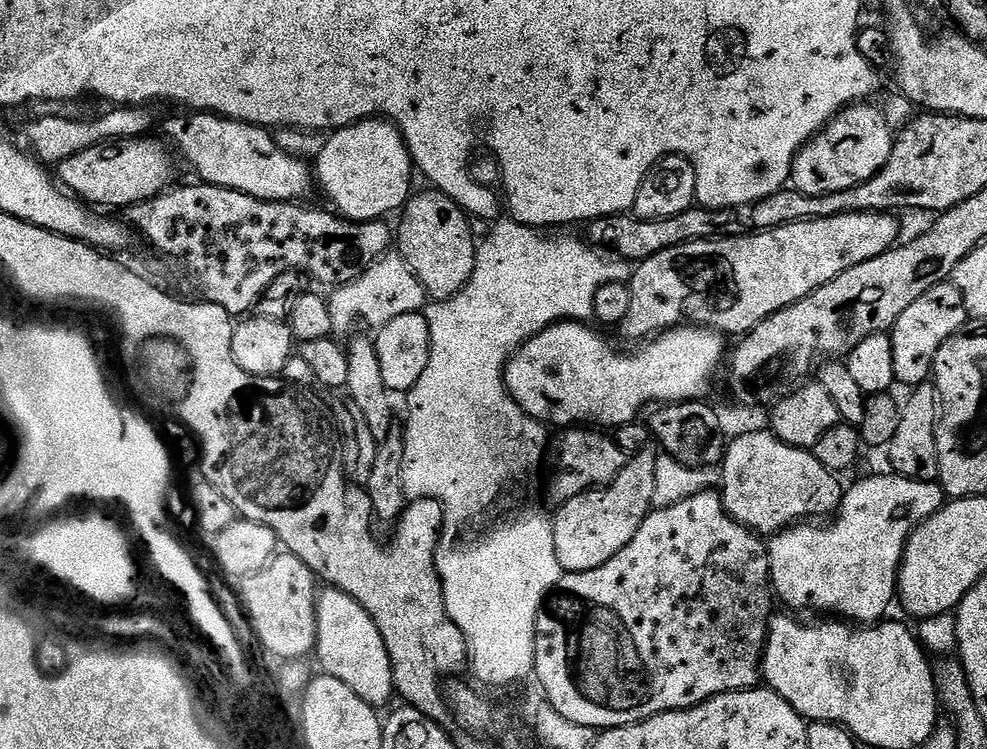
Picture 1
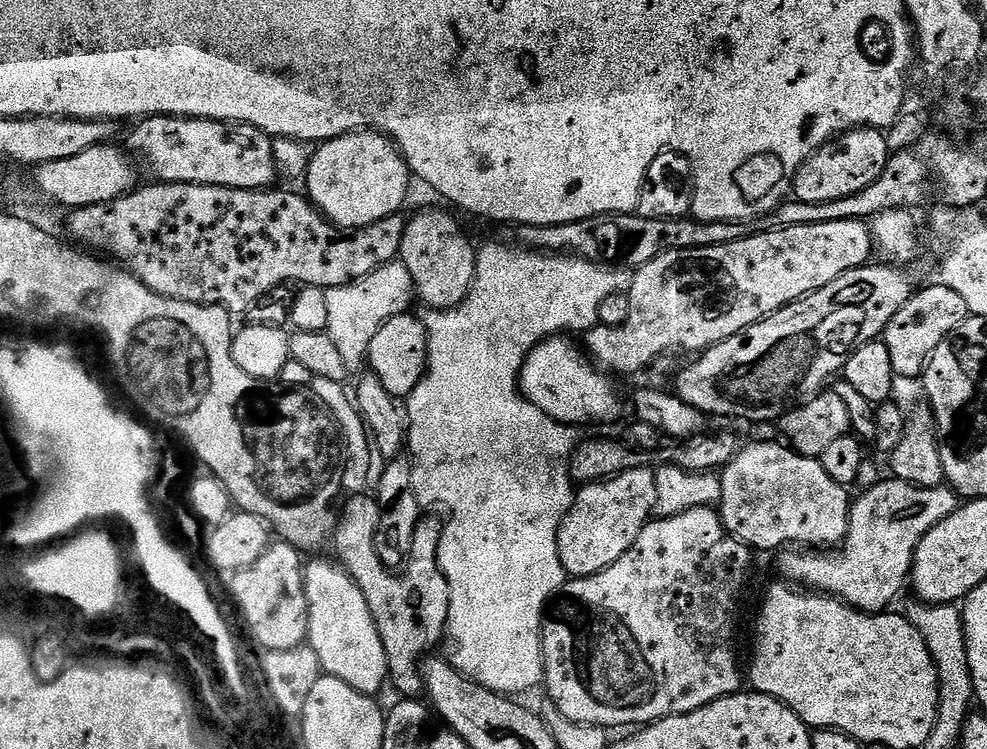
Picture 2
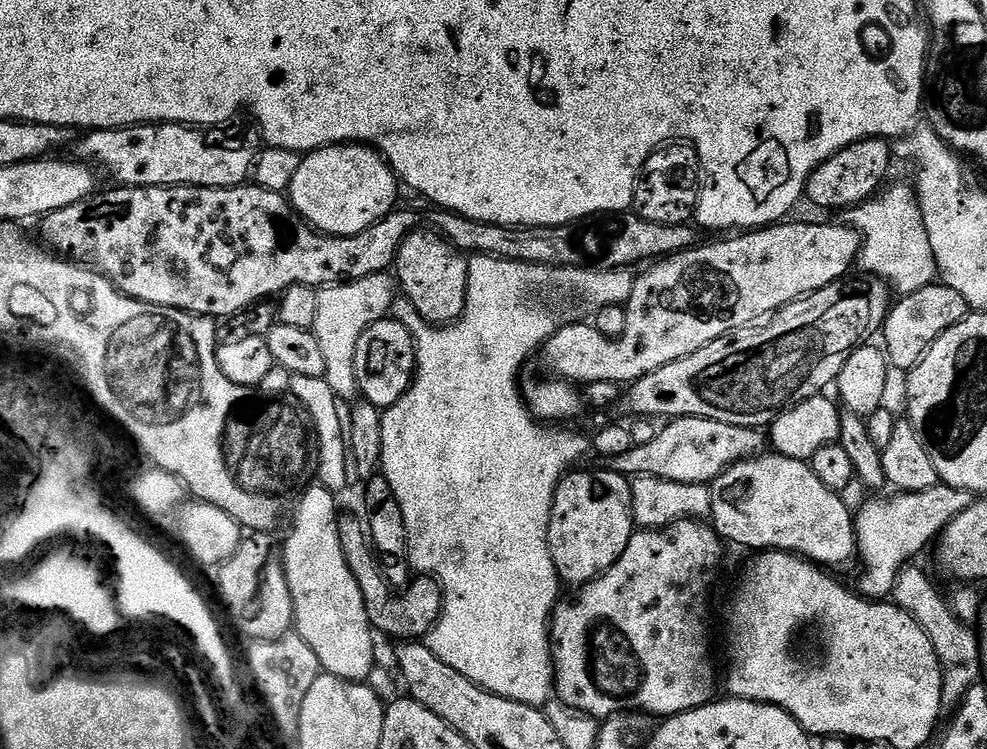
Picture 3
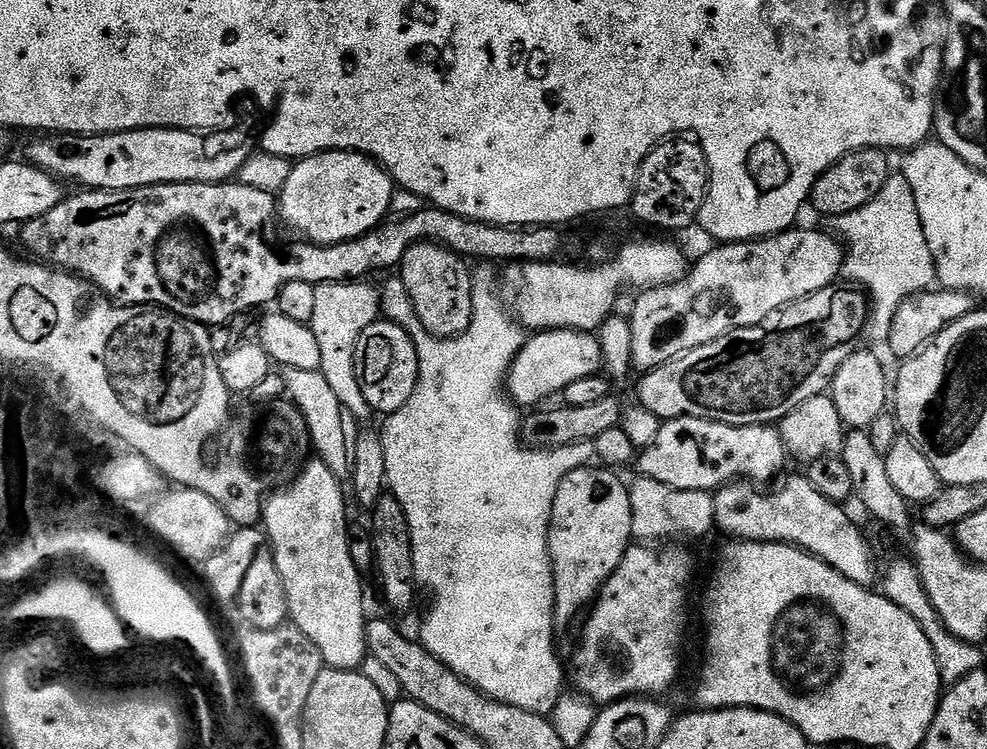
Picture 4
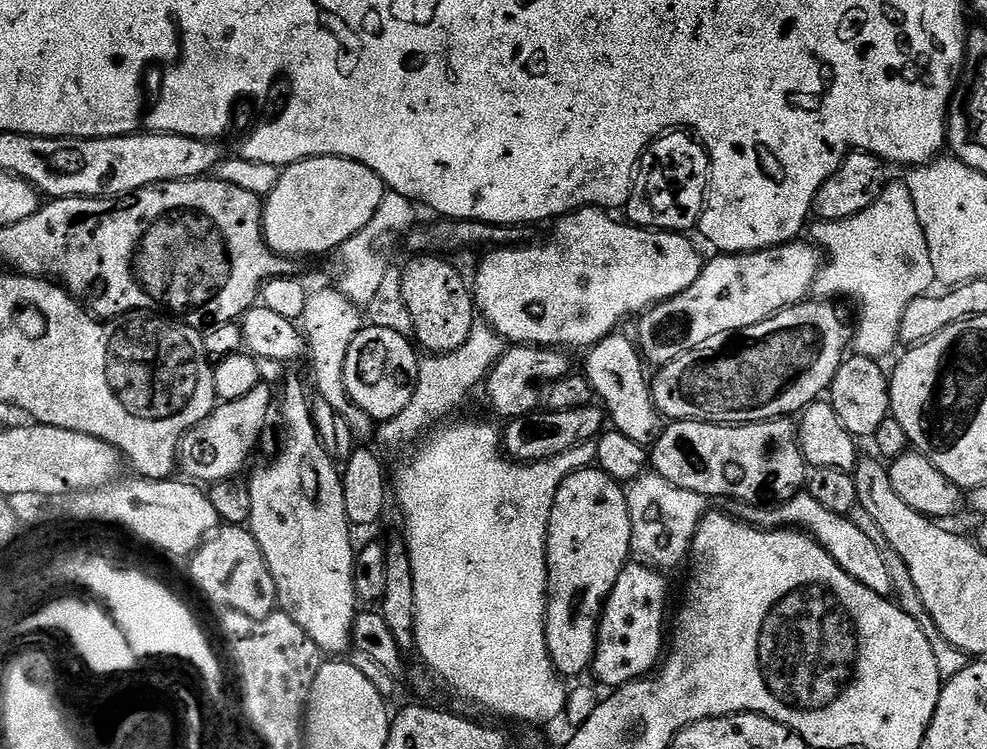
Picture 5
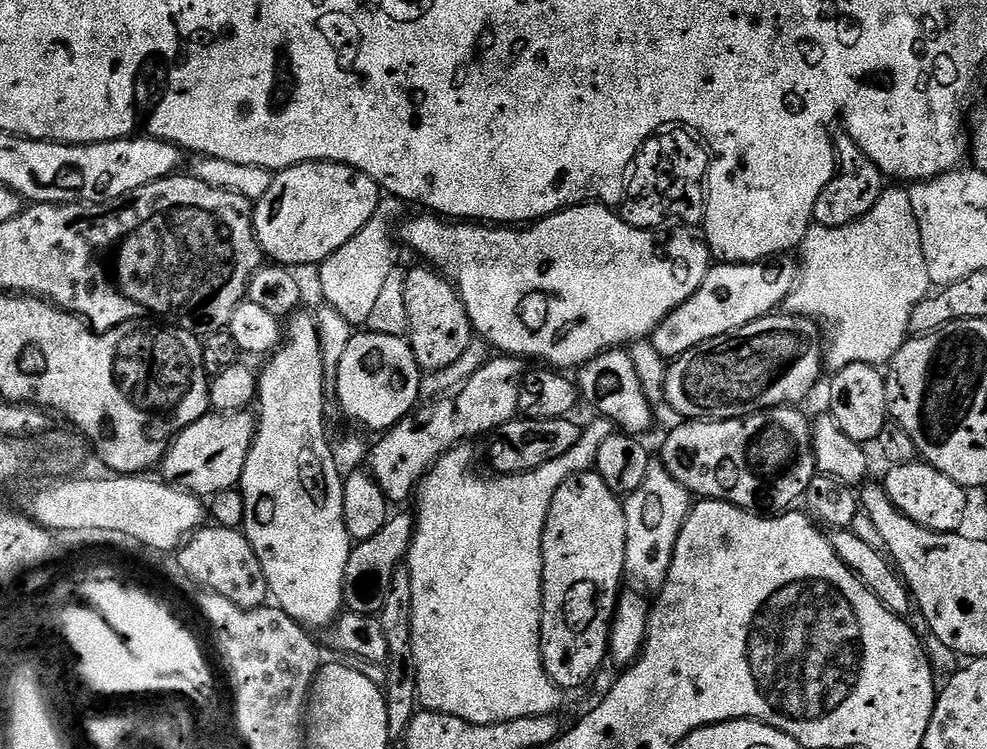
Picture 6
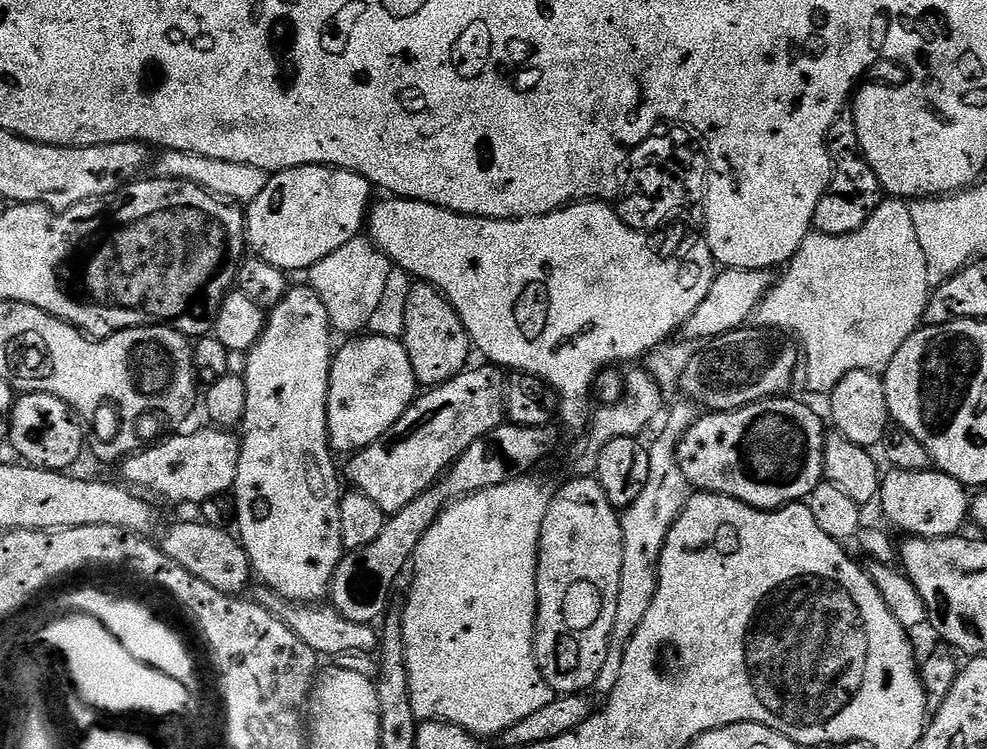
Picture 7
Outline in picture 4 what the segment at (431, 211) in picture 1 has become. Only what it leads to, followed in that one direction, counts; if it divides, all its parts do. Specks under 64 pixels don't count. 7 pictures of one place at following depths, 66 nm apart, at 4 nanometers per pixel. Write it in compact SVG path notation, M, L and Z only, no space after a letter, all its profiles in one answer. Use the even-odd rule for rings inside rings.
M415 244L406 250L398 266L398 277L406 286L414 310L422 326L432 336L451 338L461 336L470 326L474 302L472 301L473 269L468 269L456 253L440 244Z

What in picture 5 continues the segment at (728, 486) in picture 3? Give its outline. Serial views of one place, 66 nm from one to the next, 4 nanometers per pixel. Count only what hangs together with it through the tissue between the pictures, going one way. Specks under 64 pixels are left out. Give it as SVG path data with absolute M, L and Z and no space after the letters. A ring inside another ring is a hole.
M801 494L785 500L773 512L767 512L764 506L748 506L743 510L743 519L753 526L787 526L793 530L803 530L821 544L822 547L830 554L830 558L834 558L834 562L838 562L838 566L842 566L842 570L846 570L846 574L850 574L850 578L854 578L862 586L866 586L866 590L874 590L874 594L879 596L891 597L893 595L890 575L884 560L881 559L881 553L878 551L869 539L868 535L862 534L858 530L858 526L848 520L847 516L839 516L830 510L826 510L826 506L814 502L814 498L807 494Z

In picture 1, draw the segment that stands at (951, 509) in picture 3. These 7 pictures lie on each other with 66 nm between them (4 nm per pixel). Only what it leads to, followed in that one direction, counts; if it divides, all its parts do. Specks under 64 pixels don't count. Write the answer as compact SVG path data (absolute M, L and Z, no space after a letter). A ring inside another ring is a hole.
M869 476L857 479L852 489L840 497L840 507L831 522L819 528L816 522L801 522L777 532L767 541L768 575L775 595L792 608L809 608L816 614L831 614L844 622L871 626L883 621L888 607L898 596L900 563L904 548L914 529L930 518L946 503L946 493L935 480L911 480L905 476Z

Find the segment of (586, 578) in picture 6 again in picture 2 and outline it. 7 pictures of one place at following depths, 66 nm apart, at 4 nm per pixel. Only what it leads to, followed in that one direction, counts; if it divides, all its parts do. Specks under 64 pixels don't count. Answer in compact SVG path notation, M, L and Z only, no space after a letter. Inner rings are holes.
M651 467L631 468L629 472L623 472L621 476L613 476L610 480L597 480L594 484L583 485L579 489L581 492L575 493L571 501L568 513L564 515L564 521L560 523L560 533L558 538L558 550L560 551L560 561L565 573L569 577L593 576L606 566L618 562L630 546L642 534L645 524L648 523L654 512L656 503L656 473Z

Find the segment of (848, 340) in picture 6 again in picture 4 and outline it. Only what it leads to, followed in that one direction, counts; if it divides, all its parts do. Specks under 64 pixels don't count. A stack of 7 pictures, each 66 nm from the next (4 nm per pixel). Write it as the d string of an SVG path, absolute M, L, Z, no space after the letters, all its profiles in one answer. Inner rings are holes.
M889 175L886 186L882 186L879 194L866 206L862 206L845 216L831 217L830 224L833 228L831 231L847 245L842 269L843 279L848 282L855 282L861 289L870 293L870 300L874 305L870 312L870 328L876 331L876 336L880 342L887 341L892 319L898 310L898 306L902 306L906 297L912 296L916 292L931 289L937 283L934 258L930 254L930 246L926 242L922 218L918 218L918 206L914 202L914 190L910 190L910 182L906 182L904 175Z

